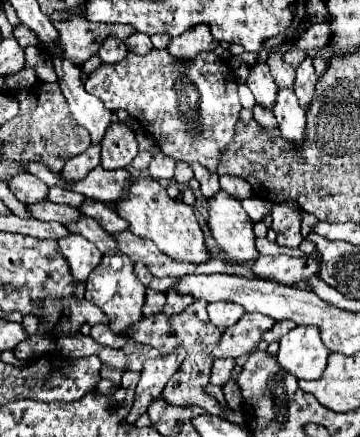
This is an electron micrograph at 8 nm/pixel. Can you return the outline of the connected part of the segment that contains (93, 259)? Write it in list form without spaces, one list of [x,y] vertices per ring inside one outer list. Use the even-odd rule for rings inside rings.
[[[73,233],[59,239],[59,247],[71,267],[71,275],[75,277],[75,283],[83,283],[89,277],[89,273],[101,263],[103,257],[91,241]]]

